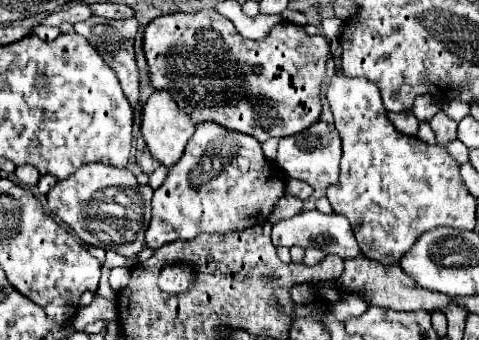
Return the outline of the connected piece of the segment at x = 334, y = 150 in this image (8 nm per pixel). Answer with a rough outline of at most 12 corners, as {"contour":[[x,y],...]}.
{"contour":[[298,132],[280,140],[276,164],[286,178],[326,190],[338,180],[342,140]]}

